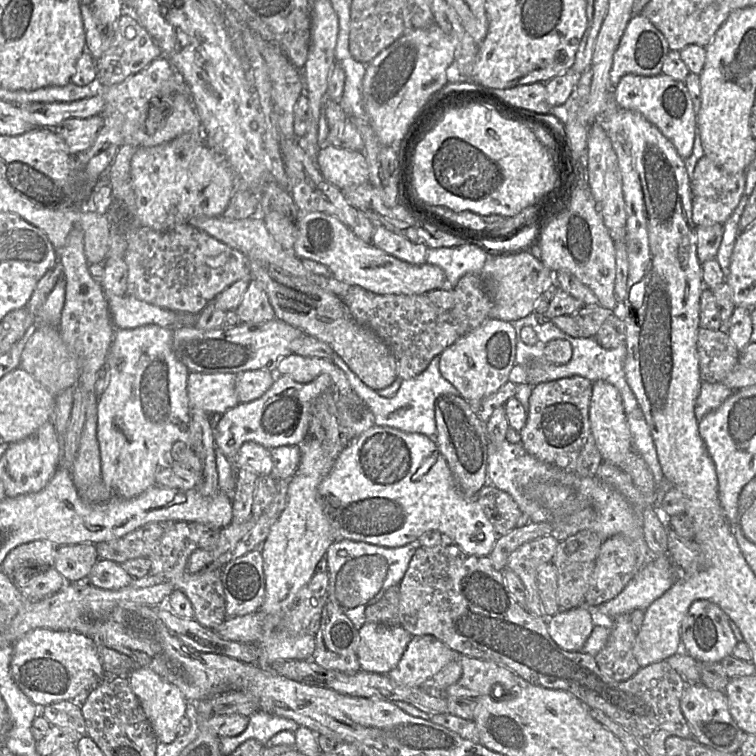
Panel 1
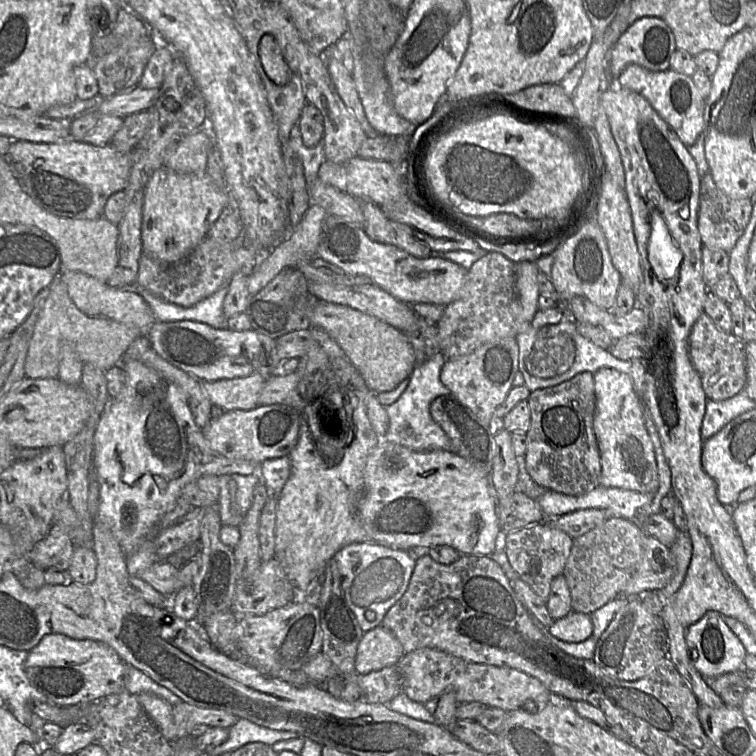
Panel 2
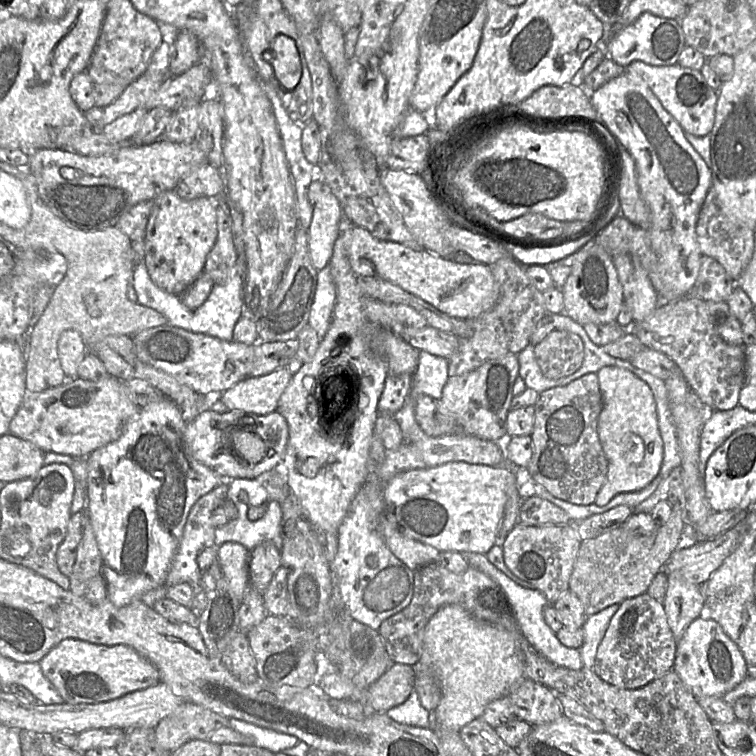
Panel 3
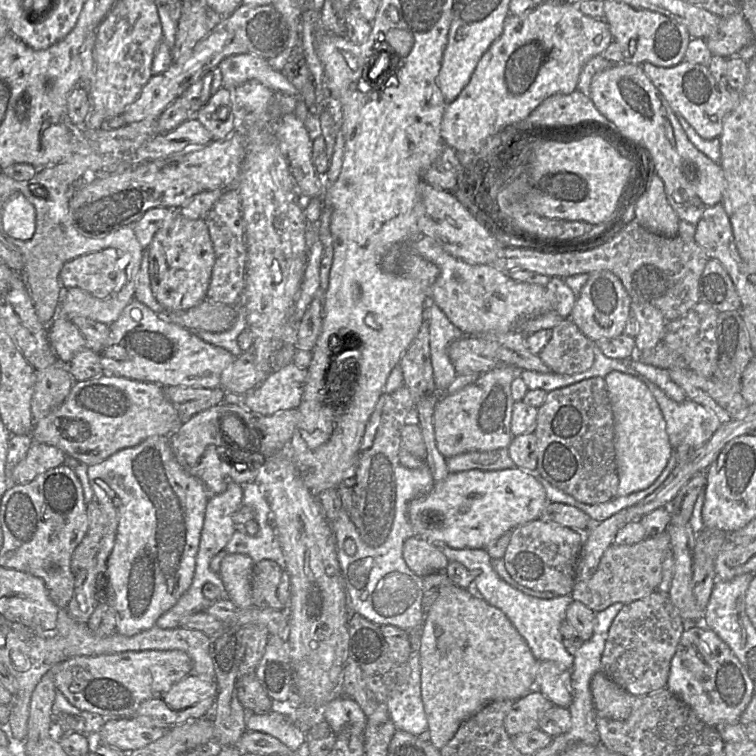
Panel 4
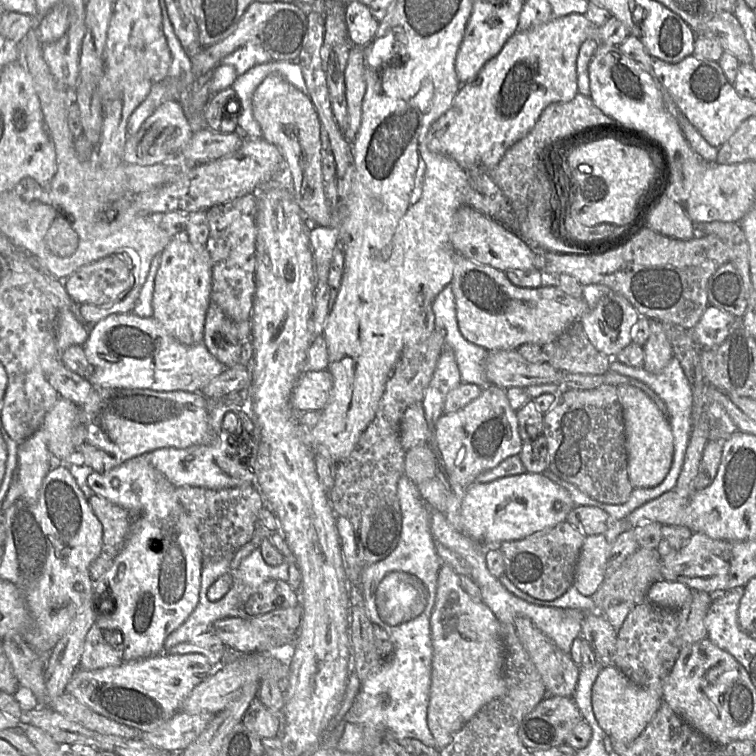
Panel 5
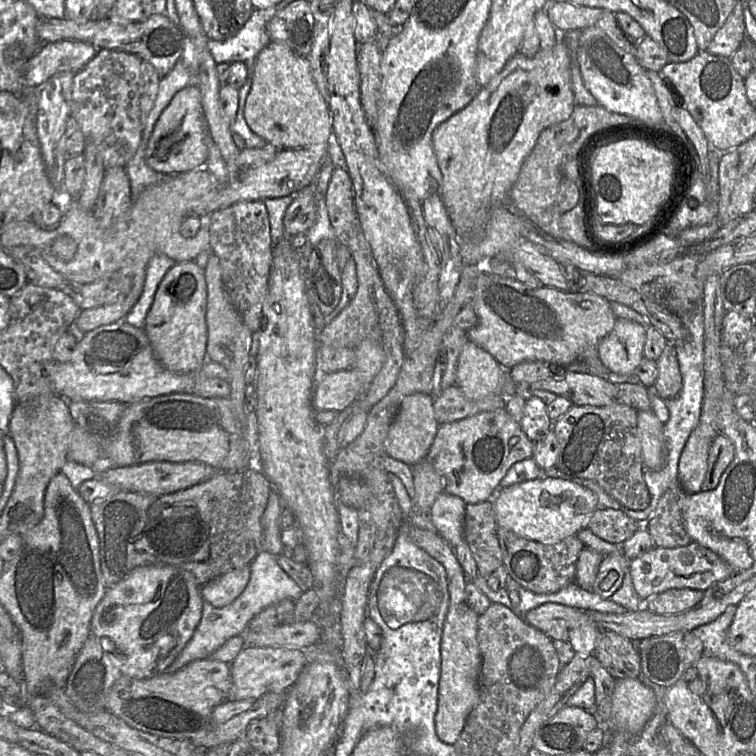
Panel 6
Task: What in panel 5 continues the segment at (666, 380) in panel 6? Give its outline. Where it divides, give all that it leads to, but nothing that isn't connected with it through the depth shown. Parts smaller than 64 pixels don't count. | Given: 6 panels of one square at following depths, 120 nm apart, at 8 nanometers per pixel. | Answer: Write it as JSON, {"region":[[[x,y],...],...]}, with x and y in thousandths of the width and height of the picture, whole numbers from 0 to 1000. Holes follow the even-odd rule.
{"region":[[[858,422],[860,442],[849,458],[852,464],[852,487],[864,495],[873,493],[892,472],[888,455],[877,437],[876,427]]]}

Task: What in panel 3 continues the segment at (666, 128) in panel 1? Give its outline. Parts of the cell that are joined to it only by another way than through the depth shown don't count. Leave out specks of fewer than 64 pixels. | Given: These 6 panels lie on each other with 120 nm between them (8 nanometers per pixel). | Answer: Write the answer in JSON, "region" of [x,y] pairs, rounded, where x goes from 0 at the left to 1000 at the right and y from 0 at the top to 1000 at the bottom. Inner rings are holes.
{"region":[[[837,81],[827,89],[827,94],[843,99],[854,110],[905,175],[933,180],[942,173],[950,119],[942,118],[935,111],[926,93],[902,89],[897,83],[886,87],[862,87],[849,81]]]}

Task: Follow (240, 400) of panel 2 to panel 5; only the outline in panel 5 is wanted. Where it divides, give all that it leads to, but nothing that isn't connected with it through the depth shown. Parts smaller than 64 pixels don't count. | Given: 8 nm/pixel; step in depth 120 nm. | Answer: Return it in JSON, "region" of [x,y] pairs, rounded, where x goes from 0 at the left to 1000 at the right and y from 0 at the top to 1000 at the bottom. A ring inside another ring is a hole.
{"region":[[[403,489],[396,499],[384,525],[389,545],[425,544],[433,534],[440,512],[434,489]]]}

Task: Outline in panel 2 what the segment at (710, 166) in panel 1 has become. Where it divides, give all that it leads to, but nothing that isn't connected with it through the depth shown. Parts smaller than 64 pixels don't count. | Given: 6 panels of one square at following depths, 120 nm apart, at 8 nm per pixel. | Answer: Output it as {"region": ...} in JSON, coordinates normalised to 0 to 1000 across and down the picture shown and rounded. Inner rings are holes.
{"region":[[[937,228],[927,233],[922,300],[929,325],[966,333],[983,310],[995,283],[991,262],[971,263],[950,249]]]}

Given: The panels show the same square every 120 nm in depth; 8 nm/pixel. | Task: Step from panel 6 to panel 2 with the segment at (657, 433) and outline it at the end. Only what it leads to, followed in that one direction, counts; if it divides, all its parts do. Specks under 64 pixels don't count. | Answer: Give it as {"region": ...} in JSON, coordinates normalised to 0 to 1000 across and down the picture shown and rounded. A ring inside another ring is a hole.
{"region":[[[807,487],[784,495],[787,546],[784,571],[790,583],[795,628],[792,642],[839,648],[862,656],[872,647],[864,586],[853,565],[851,534],[832,497]]]}

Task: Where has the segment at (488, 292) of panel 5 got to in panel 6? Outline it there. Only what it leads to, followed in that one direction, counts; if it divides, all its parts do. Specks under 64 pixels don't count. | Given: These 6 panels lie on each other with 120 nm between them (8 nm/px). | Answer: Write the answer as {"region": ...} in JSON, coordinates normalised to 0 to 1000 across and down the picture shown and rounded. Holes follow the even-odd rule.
{"region":[[[638,360],[632,366],[627,407],[632,425],[616,438],[618,448],[643,463],[671,489],[698,476],[750,485],[778,463],[788,460],[792,451],[810,438],[816,422],[807,399],[780,385],[747,386],[718,377],[702,381],[683,369],[651,360]]]}

